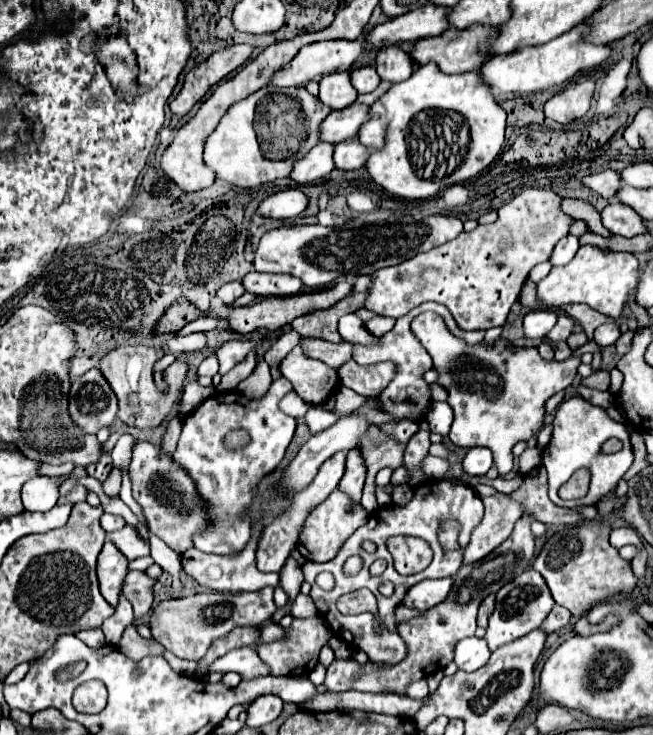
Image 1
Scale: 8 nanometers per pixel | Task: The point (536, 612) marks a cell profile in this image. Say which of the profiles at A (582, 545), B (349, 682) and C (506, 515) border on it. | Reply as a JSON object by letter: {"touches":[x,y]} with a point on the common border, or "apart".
{"A":{"touches":[545,582]},"B":{"touches":[511,579]},"C":"apart"}

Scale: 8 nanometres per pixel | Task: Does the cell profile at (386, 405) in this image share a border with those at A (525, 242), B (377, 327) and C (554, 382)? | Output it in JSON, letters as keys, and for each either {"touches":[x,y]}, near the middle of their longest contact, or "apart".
{"A":{"touches":[447,310]},"B":{"touches":[388,330]},"C":{"touches":[446,329]}}

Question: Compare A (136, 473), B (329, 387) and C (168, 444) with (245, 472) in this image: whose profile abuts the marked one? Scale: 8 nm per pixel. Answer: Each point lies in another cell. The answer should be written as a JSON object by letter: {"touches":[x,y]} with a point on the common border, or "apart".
{"A":{"touches":[200,495]},"B":{"touches":[289,381]},"C":{"touches":[179,435]}}

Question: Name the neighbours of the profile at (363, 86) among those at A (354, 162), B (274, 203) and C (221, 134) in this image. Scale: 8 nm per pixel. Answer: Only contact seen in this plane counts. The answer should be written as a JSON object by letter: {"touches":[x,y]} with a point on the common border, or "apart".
{"A":"apart","B":"apart","C":"apart"}

